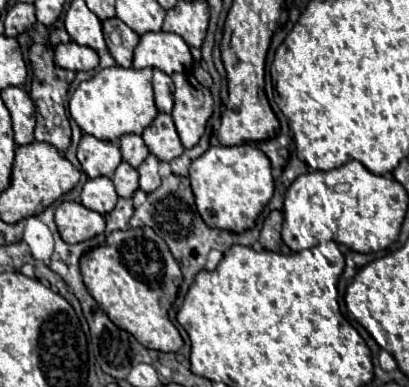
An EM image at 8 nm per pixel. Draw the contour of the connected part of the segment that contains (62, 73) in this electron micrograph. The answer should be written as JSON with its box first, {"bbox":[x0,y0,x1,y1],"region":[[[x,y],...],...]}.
{"bbox":[29,45,71,153],"region":[[[31,45],[29,59],[33,67],[33,79],[31,79],[31,99],[37,107],[37,125],[35,125],[35,139],[41,143],[53,145],[57,151],[65,153],[71,145],[71,127],[69,119],[65,115],[65,99],[61,95],[61,89],[69,89],[71,73],[65,69],[55,67],[53,63],[53,49],[47,45]]]}

